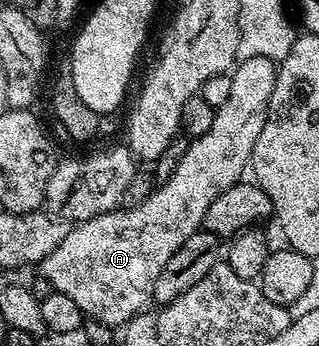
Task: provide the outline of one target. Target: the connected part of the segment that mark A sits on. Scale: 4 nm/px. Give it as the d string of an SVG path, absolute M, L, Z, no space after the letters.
M263 57L238 60L231 73L231 95L227 95L227 103L216 106L215 123L211 123L207 135L190 140L187 151L173 174L160 182L153 194L139 207L118 208L90 221L74 224L67 239L63 239L59 247L55 247L39 262L40 276L46 277L56 292L69 296L85 312L86 318L93 320L94 317L101 325L118 327L132 321L148 306L145 304L150 304L153 284L155 279L159 279L159 271L163 271L167 259L171 259L171 255L175 255L175 251L183 247L185 240L204 226L207 207L211 207L214 199L227 191L227 187L242 180L241 172L244 169L246 172L253 160L255 139L259 139L259 131L263 131L276 78L277 65L272 60Z

